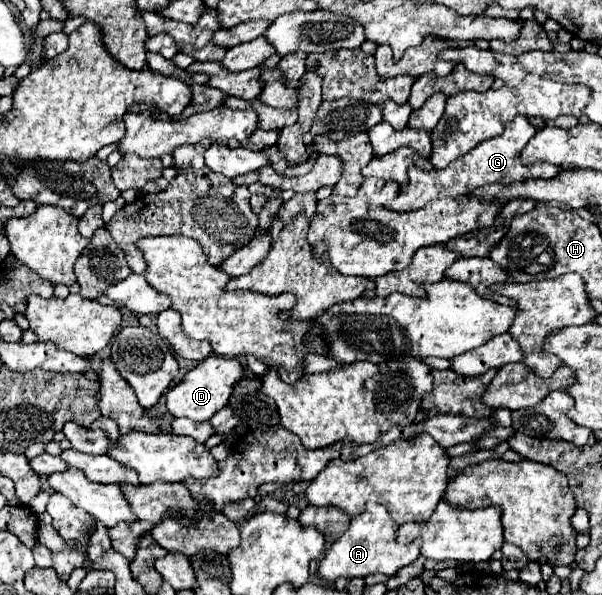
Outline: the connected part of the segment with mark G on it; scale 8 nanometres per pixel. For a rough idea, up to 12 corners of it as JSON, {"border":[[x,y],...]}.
{"border":[[515,117],[443,171],[411,167],[387,209],[415,211],[483,185],[551,179],[559,167],[519,155],[537,129]]}

